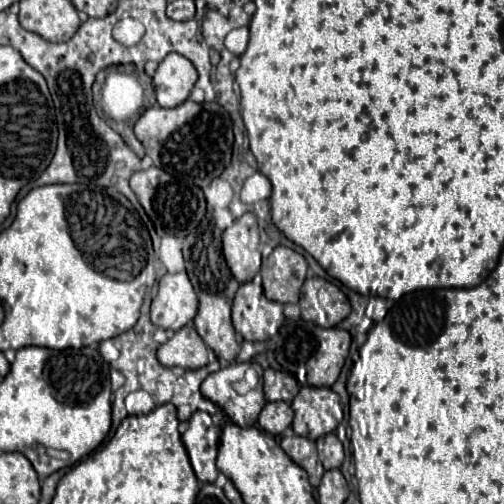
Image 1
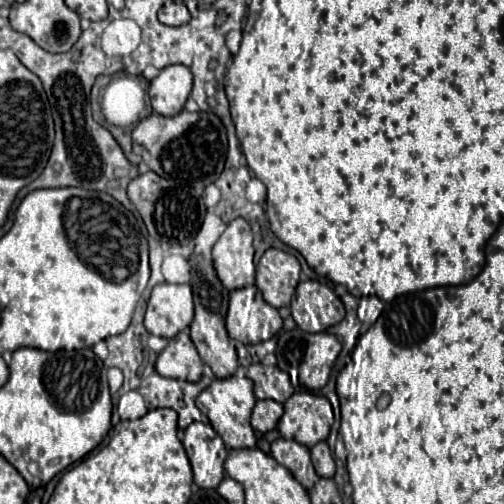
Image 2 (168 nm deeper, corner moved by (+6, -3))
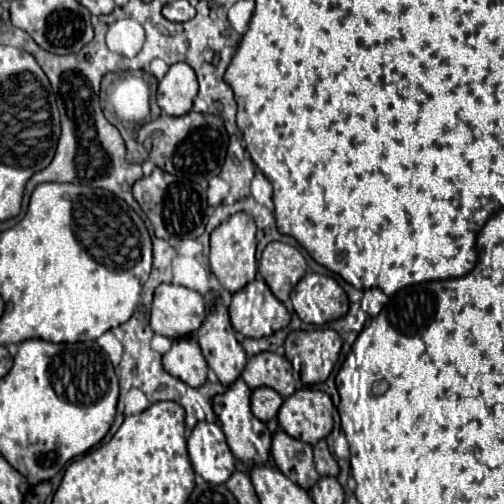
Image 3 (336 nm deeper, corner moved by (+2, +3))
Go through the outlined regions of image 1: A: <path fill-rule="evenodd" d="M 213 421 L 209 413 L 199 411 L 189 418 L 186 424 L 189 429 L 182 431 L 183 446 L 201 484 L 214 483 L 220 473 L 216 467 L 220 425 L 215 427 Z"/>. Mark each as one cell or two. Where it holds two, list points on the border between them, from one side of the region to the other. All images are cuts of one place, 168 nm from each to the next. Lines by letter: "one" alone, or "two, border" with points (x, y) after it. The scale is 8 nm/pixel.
A: one

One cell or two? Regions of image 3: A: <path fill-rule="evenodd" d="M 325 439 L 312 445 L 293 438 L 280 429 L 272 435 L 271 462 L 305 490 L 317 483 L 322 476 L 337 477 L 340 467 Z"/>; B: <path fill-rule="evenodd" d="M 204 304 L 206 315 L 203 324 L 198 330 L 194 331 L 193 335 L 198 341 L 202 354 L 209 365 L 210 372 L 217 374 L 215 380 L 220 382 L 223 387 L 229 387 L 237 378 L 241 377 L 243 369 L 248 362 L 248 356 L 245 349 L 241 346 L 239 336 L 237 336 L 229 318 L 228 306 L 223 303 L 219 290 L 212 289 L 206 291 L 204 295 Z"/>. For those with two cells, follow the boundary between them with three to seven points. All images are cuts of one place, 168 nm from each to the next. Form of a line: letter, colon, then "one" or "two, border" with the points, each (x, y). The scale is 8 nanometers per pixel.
A: two, border (312, 445), (313, 463), (316, 472), (320, 476)
B: one

